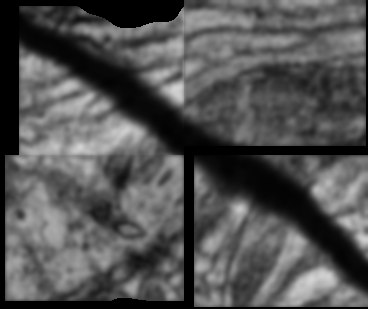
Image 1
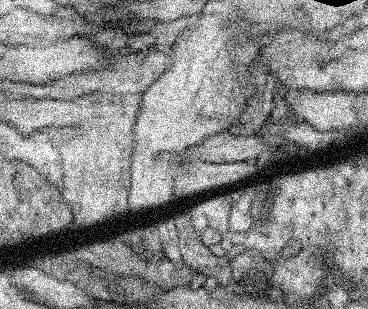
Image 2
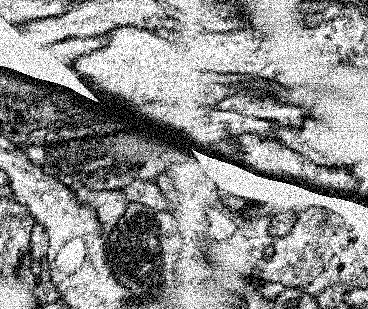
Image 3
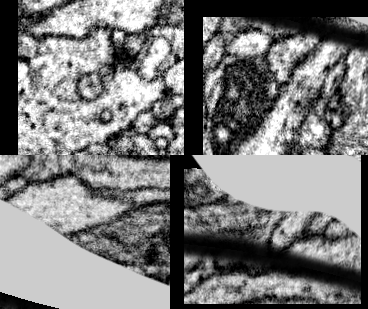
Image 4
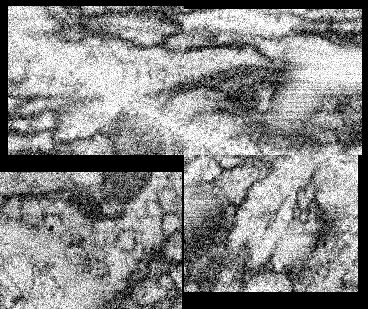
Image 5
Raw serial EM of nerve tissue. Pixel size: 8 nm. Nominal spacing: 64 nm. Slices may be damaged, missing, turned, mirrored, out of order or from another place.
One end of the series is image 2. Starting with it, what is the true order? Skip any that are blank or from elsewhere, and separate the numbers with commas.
2, 4, 3, 5, 1

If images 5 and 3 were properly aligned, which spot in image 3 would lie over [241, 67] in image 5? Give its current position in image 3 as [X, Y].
[134, 67]

